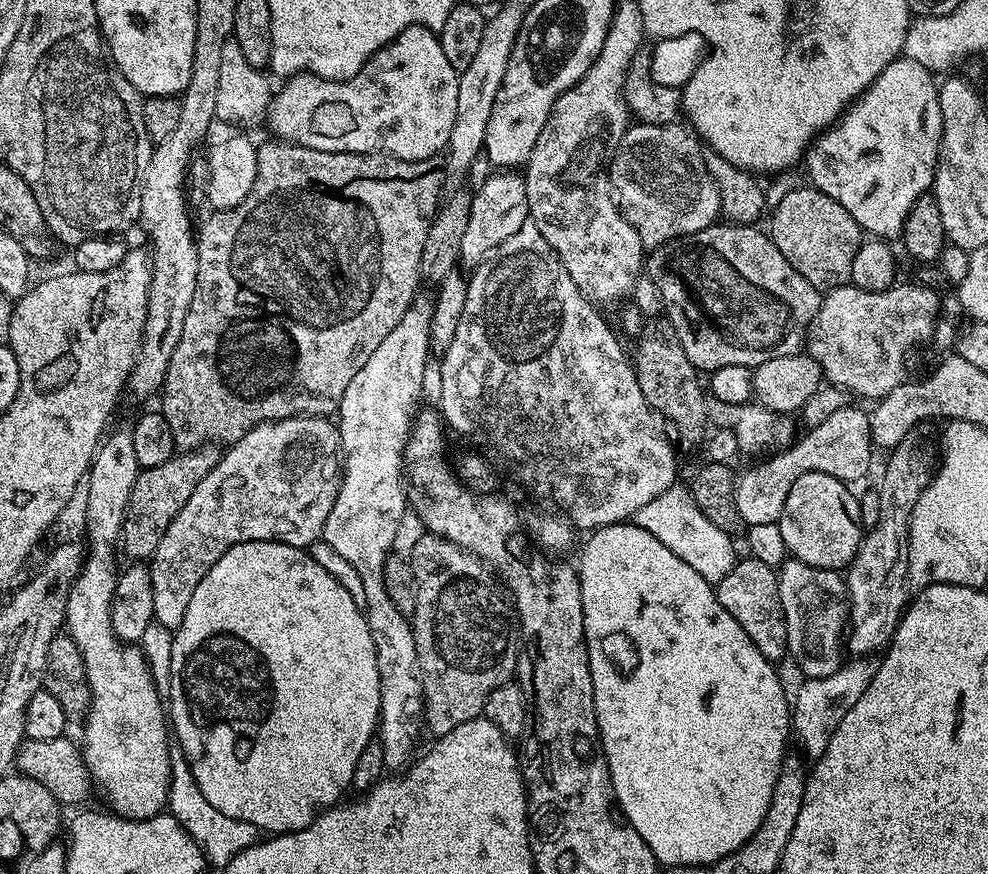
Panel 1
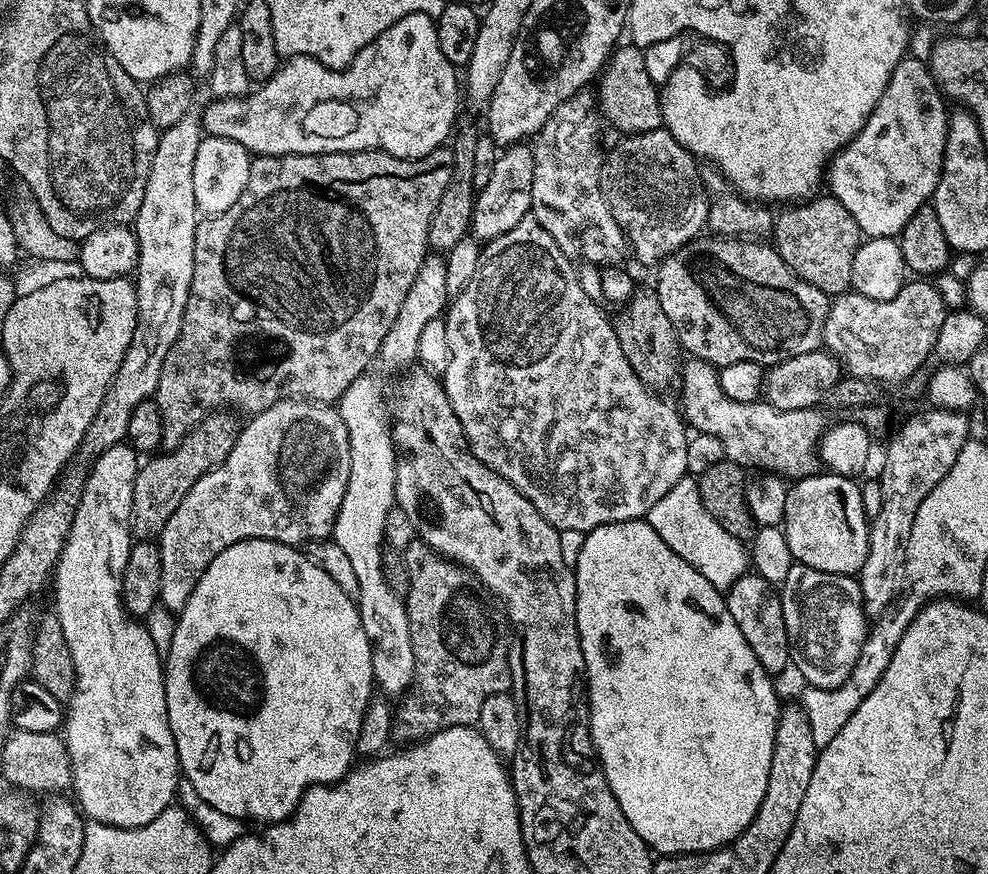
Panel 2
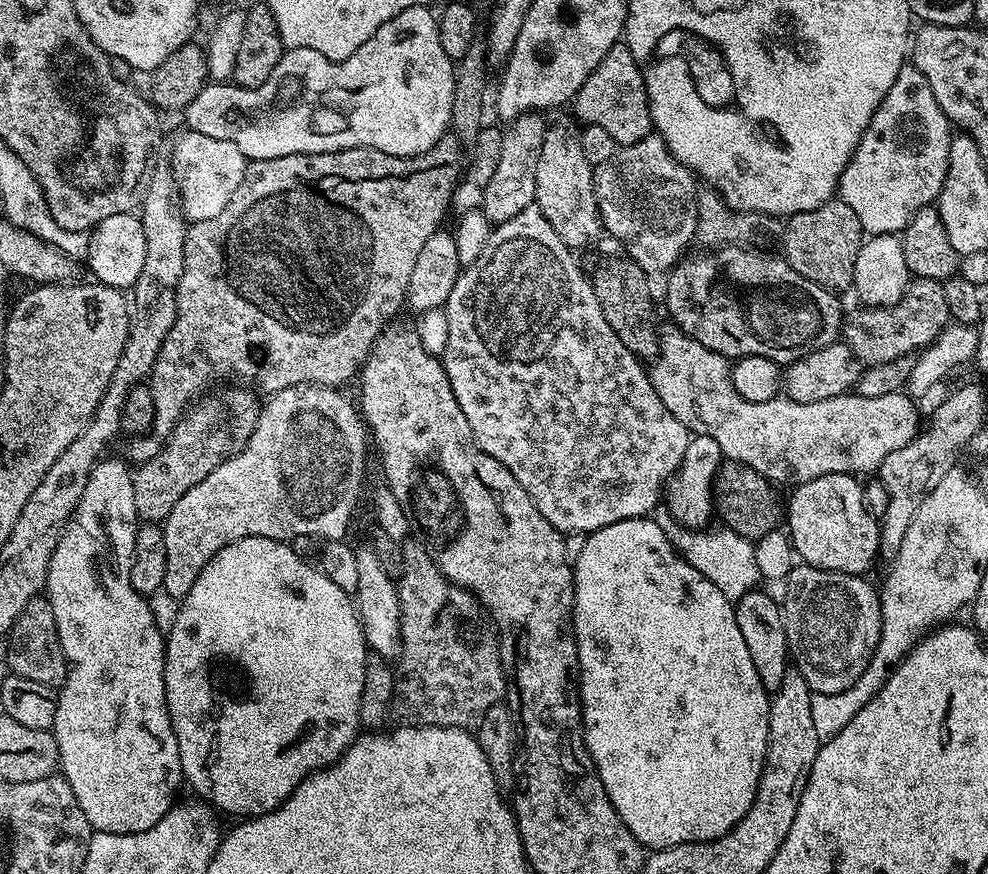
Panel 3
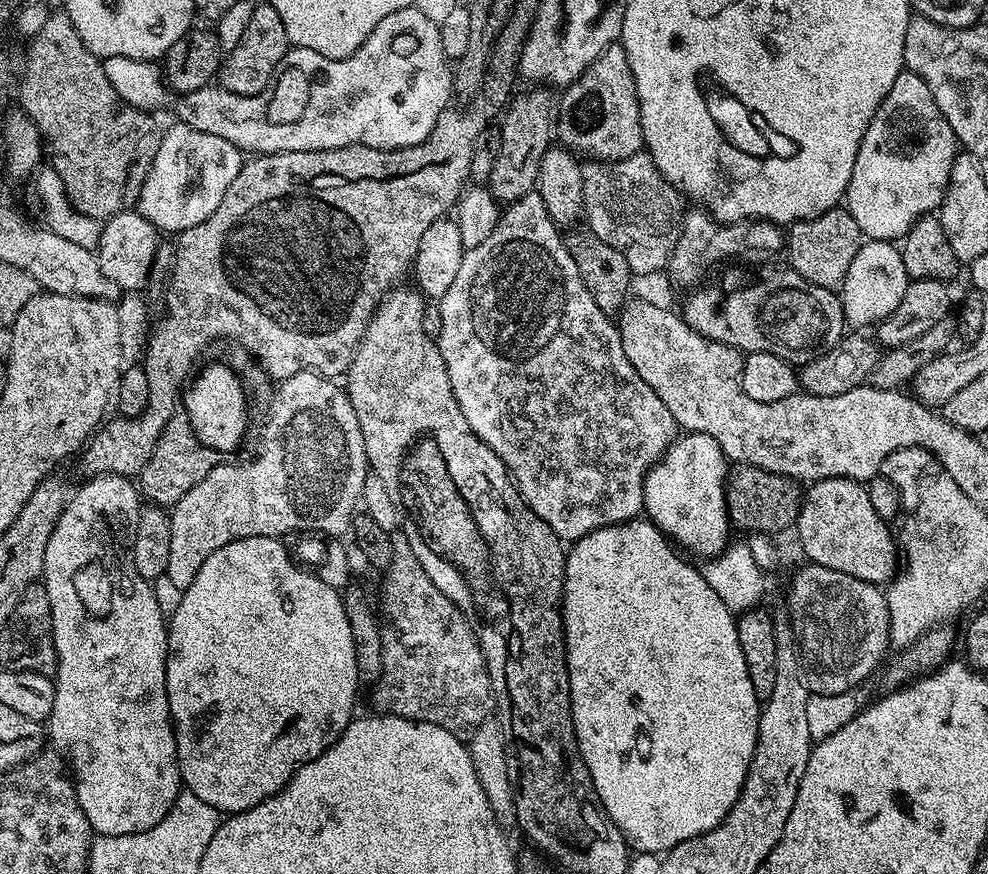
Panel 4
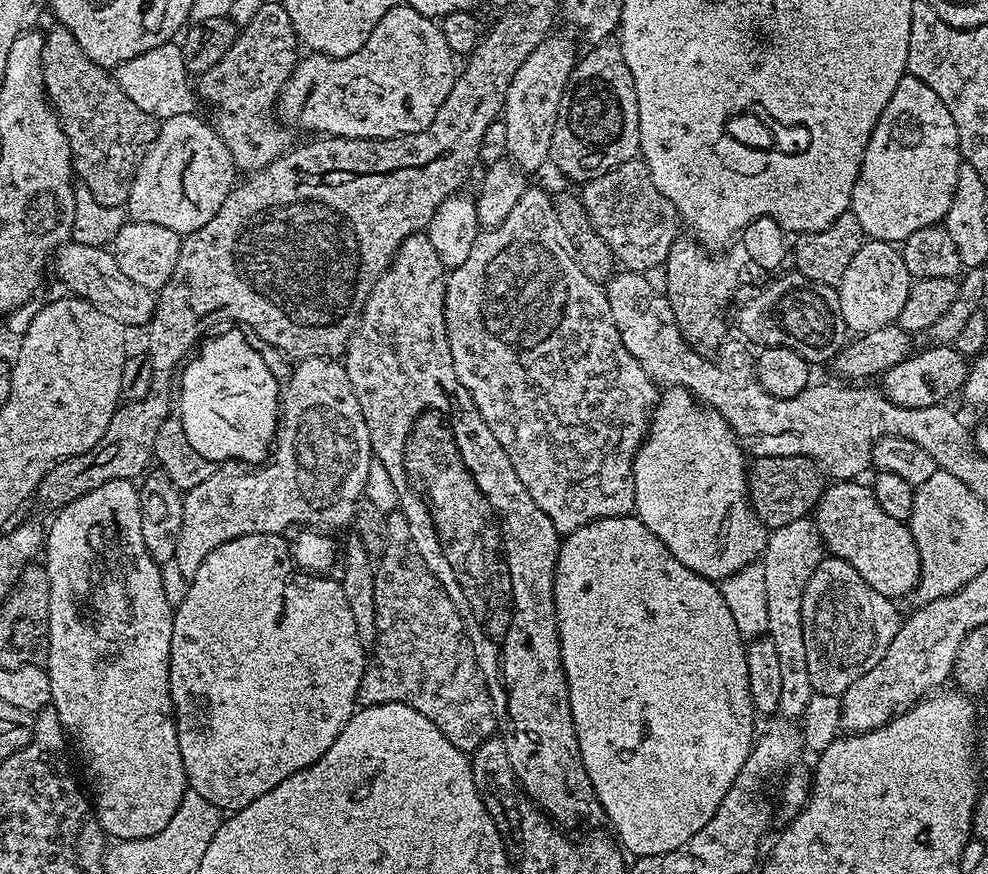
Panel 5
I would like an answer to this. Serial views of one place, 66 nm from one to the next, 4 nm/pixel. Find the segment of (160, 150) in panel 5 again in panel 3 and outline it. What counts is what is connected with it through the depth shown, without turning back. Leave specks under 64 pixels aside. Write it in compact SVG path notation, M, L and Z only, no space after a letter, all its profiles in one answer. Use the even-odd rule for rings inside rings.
M189 131L183 135L176 144L176 157L170 160L176 187L182 197L182 211L189 221L214 218L214 214L230 202L230 194L234 194L244 180L244 155L234 142L222 142L222 138L210 138L207 134Z

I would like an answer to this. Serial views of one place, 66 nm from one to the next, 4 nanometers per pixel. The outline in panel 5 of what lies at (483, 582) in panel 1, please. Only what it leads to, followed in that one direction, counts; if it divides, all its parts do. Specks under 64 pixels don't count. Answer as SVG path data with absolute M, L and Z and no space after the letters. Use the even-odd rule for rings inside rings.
M399 510L390 512L387 513L386 519L388 521L388 548L378 557L374 564L376 640L370 645L370 659L367 661L364 673L362 674L362 682L358 686L356 703L360 708L369 708L370 706L389 704L390 702L398 702L399 704L410 706L414 710L418 710L418 714L422 714L422 718L430 718L430 722L434 722L434 726L438 726L438 730L442 730L442 734L457 750L465 754L471 754L476 751L476 748L481 743L489 739L497 731L496 718L492 715L492 703L484 685L484 678L480 675L480 671L476 665L472 643L468 640L468 635L464 633L464 623L460 617L460 611L454 606L454 602L450 602L446 590L438 583L435 574L430 571L426 566L426 562L418 554L416 543L413 542L412 536L408 532L408 524L404 521L404 513Z

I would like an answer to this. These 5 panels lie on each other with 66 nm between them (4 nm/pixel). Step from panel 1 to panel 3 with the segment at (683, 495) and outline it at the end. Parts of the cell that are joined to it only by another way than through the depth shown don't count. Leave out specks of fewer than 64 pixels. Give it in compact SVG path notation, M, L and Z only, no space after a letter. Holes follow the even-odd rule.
M666 510L657 511L654 518L662 526L663 532L667 534L681 559L694 566L704 577L710 578L710 582L722 590L729 600L734 602L759 585L757 582L760 582L762 577L756 564L755 545L739 532L729 528L712 531L710 528L687 528L677 523Z

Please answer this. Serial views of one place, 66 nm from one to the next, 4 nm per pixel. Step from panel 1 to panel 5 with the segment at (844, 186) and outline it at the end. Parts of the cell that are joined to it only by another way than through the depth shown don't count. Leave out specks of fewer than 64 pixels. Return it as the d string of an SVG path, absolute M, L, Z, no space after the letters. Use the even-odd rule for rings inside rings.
M905 74L894 94L890 94L890 102L886 102L886 110L882 110L882 118L878 118L870 134L870 142L866 146L866 154L862 158L860 173L852 191L850 211L857 216L865 237L903 242L910 238L910 234L914 234L914 230L939 225L950 210L961 163L958 126L954 126L950 110L942 98L938 98L938 94L926 86L926 82Z

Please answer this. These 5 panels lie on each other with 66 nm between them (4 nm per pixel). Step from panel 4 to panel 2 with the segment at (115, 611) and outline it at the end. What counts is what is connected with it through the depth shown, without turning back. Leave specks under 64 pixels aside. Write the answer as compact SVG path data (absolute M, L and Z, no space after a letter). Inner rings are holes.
M127 442L110 446L110 450L106 450L93 460L91 468L88 469L88 477L84 483L80 505L74 514L74 522L70 526L70 534L66 538L64 549L54 569L54 584L56 580L56 608L54 608L54 614L62 626L62 634L66 634L66 646L70 646L70 658L74 658L74 674L76 675L76 688L73 690L71 698L66 701L66 715L62 721L62 739L71 760L72 792L73 795L76 794L76 796L74 795L75 801L87 819L90 819L93 823L112 825L115 828L122 829L136 829L138 826L148 825L162 810L171 807L177 797L179 784L182 780L174 734L170 730L170 722L166 714L162 654L157 651L143 623L124 611L124 599L122 598L122 574L126 570L126 558L130 558L130 550L134 543L132 535L132 483L137 471L138 453Z

